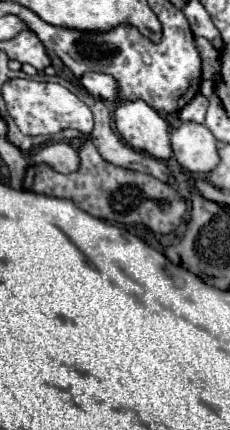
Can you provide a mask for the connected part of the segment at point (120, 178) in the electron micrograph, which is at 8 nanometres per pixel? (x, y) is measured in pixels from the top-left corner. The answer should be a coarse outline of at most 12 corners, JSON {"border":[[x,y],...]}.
{"border":[[78,146],[80,168],[28,168],[22,188],[116,224],[170,234],[186,202],[150,174]]}

